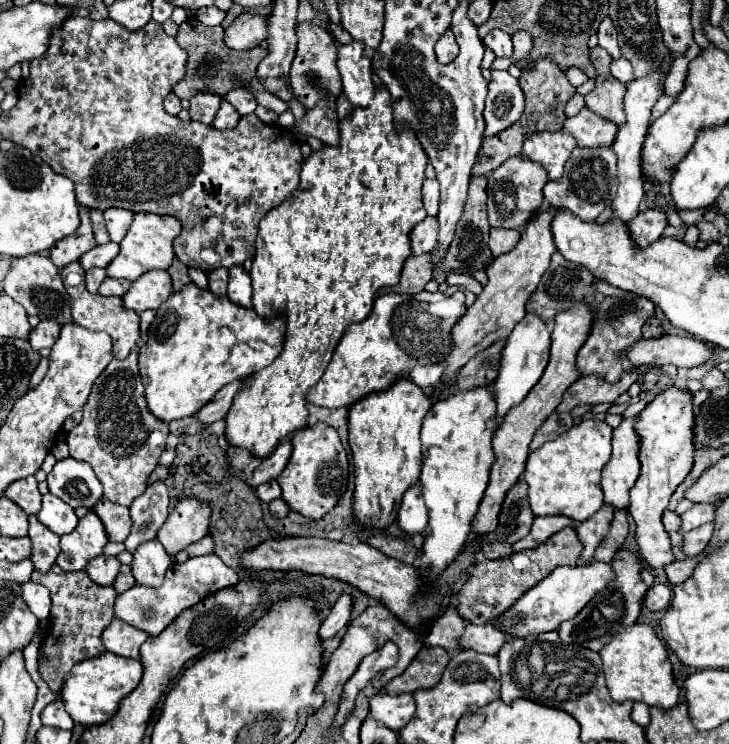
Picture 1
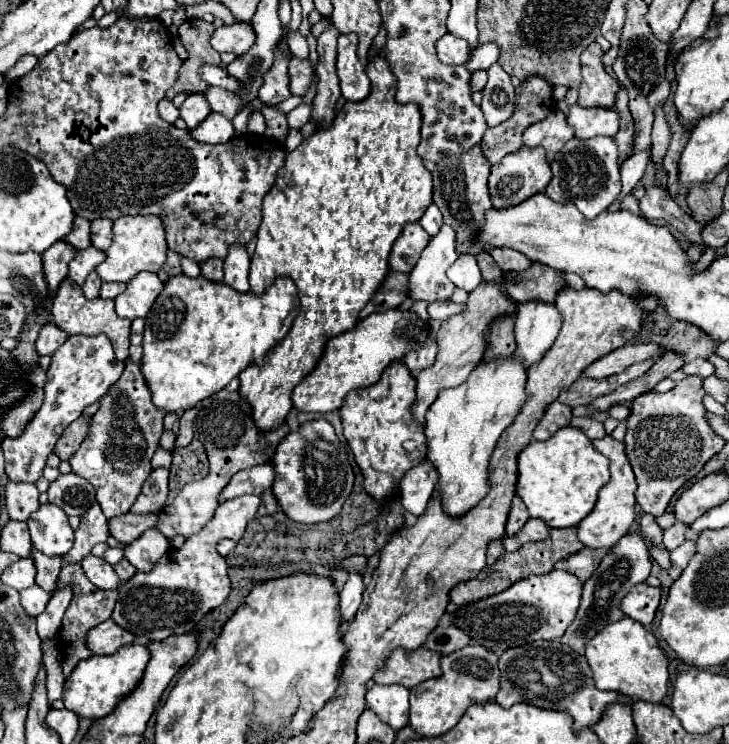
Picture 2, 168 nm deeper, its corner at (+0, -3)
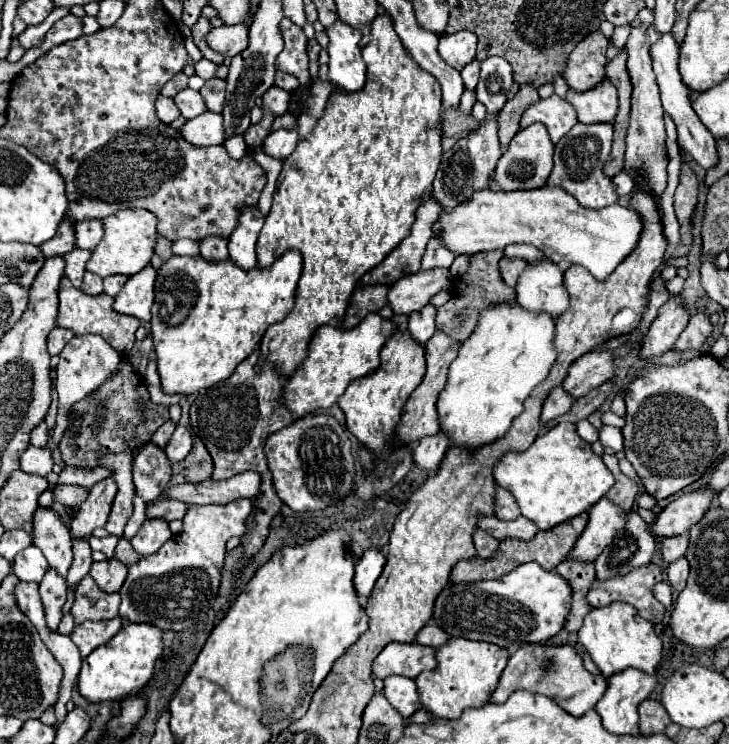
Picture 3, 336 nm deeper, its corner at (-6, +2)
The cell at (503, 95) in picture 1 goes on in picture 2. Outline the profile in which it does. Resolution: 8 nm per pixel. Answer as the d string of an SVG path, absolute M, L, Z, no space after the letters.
M492 64L486 74L488 82L482 90L480 110L484 112L488 126L498 126L512 116L516 108L516 90L510 84L510 76L500 68L500 64Z

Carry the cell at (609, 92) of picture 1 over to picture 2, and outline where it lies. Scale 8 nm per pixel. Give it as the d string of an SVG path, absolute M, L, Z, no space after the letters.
M590 44L582 56L582 84L578 90L578 104L586 108L614 108L618 82L604 70L602 64L604 50L600 44Z

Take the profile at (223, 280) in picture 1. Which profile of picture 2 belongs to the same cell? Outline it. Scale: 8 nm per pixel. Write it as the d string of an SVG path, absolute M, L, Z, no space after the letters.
M206 260L200 266L200 270L202 270L204 278L208 278L212 282L222 282L222 276L224 276L224 272L222 272L222 260Z

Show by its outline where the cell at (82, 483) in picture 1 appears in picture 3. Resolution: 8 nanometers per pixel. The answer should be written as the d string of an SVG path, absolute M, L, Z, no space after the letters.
M56 485L54 499L62 505L78 509L78 505L82 505L88 499L88 489L80 487L80 485Z

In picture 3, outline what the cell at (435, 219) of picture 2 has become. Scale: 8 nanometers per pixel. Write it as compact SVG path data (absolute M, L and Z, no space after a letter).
M436 233L428 241L428 249L424 253L422 267L450 267L454 257L456 255L446 245L442 245L442 237L438 237L438 233Z

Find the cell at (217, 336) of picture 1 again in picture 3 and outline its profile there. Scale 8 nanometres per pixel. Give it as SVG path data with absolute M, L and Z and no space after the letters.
M286 251L274 265L266 269L242 271L234 263L206 263L202 257L170 257L156 277L156 299L152 305L152 341L158 361L162 391L168 395L192 395L200 389L228 379L234 369L258 349L264 331L280 323L294 307L296 285L302 273L302 255Z

